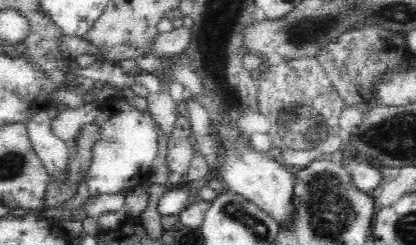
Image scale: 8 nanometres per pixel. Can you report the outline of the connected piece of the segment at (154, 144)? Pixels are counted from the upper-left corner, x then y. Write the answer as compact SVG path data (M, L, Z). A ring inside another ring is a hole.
M119 92L116 97L108 97L98 102L99 116L92 124L98 124L100 132L92 143L92 158L85 174L88 190L92 195L128 192L146 183L154 160L158 156L158 130L148 111L138 110L128 100L127 92Z

